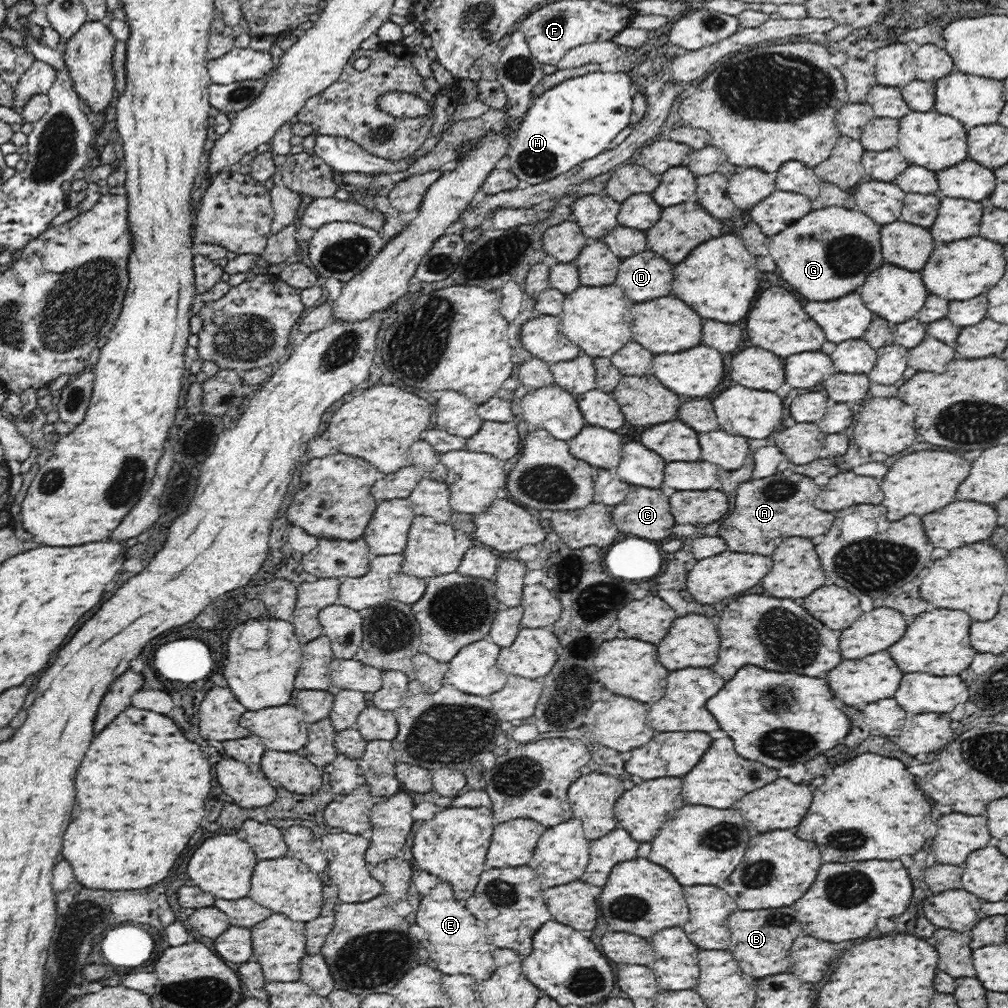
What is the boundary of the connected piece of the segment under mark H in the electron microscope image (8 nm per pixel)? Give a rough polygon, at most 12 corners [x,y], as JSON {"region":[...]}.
{"region":[[629,73],[544,92],[512,174],[540,184],[604,152],[633,112]]}

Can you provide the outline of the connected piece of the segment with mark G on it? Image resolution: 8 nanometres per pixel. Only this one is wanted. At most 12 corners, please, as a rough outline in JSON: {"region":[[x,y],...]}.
{"region":[[810,211],[770,238],[802,298],[856,293],[884,263],[881,224]]}

